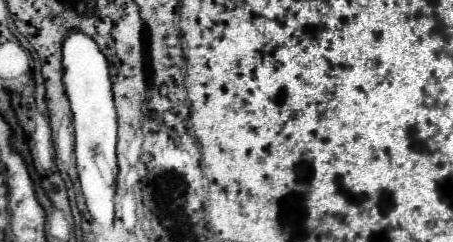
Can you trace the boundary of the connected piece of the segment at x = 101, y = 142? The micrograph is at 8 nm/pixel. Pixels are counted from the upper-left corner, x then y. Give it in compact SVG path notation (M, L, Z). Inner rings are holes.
M70 30L62 40L62 84L70 102L70 112L76 130L76 166L86 198L88 212L96 222L114 218L114 192L116 192L116 110L112 98L112 80L108 60L92 36Z

